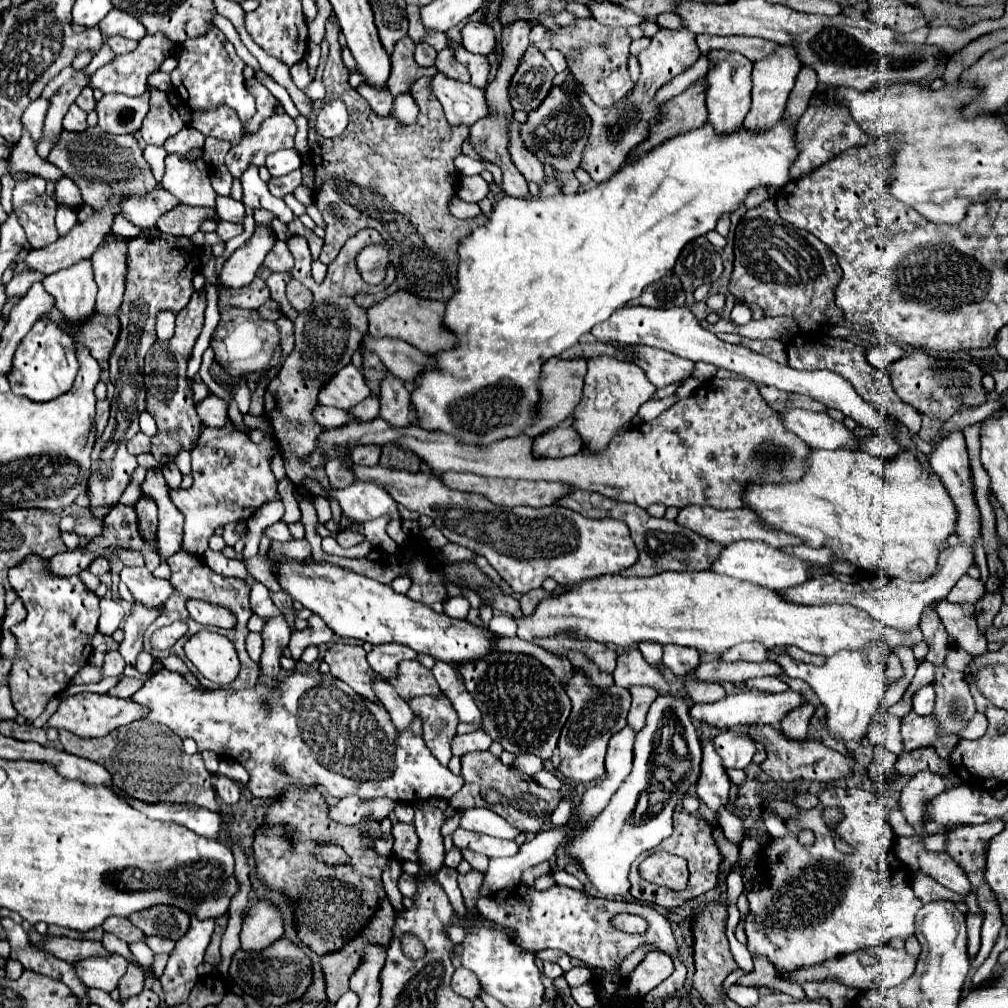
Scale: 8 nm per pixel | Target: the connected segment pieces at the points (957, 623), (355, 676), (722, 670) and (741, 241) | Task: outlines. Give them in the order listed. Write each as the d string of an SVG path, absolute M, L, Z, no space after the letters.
M940 602L936 608L946 632L950 638L970 652L972 656L984 654L986 652L986 638L978 634L976 626L976 616L972 614L972 606L966 604L950 604L950 602Z
M332 644L324 658L322 658L328 666L330 666L330 674L340 678L342 682L346 682L354 692L358 692L360 696L378 702L376 696L372 694L372 676L378 676L366 662L366 652L362 646L354 646L354 644Z
M770 660L764 662L702 662L694 670L698 680L704 682L746 682L750 678L762 678L762 676L780 676L784 670Z
M774 200L744 214L736 228L734 256L728 292L736 298L758 304L766 316L790 316L802 330L842 322L834 304L834 286L842 276L834 252L810 232L780 220Z

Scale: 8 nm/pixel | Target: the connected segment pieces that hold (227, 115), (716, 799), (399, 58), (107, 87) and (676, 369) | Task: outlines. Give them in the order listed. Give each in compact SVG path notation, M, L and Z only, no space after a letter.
M218 106L214 110L206 110L206 112L190 110L188 126L200 130L204 136L230 140L232 144L238 144L242 138L240 118L228 106L222 106L222 108Z
M702 740L702 764L700 764L700 778L696 782L698 798L714 812L722 806L730 804L730 778L722 766L720 756L712 746L712 740Z
M404 36L394 44L394 52L390 54L392 72L386 86L393 99L396 99L398 94L410 92L410 86L416 82L416 78L430 77L438 71L435 66L420 67L414 62L414 46L416 44L408 36Z
M146 34L142 40L138 40L138 46L134 52L116 56L110 64L96 70L92 74L92 88L100 88L104 94L120 92L128 96L140 96L148 90L148 76L158 72L160 64L170 56L172 50L174 50L174 44L164 34Z
M630 346L630 348L638 354L638 360L634 364L638 364L644 370L648 380L656 388L664 388L672 382L686 380L694 370L694 362L684 360L680 356L672 356L670 352L664 352L658 348L656 350L640 348L640 346Z

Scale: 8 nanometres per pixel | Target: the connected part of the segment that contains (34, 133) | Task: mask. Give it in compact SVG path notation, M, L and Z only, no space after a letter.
M38 98L34 100L24 116L22 116L22 126L28 130L34 146L40 142L42 138L42 124L44 124L44 118L46 118L46 112L48 112L48 100L46 98Z

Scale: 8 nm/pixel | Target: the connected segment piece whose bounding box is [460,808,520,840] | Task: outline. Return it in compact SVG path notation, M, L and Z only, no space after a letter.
M486 808L464 810L462 818L460 818L460 828L474 830L474 832L484 832L484 834L490 834L490 836L510 838L510 840L514 840L520 834L518 828L514 828L504 818L496 816L494 812L486 810Z

